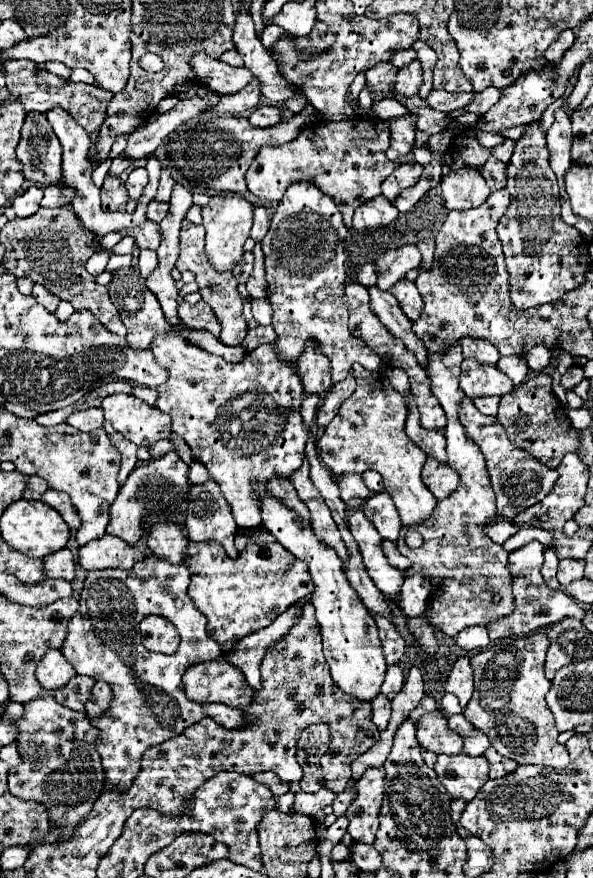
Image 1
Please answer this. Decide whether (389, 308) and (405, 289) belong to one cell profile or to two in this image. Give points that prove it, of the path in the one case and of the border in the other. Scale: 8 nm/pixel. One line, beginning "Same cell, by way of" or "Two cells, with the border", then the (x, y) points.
Two cells, with the border (389, 291), (395, 296), (395, 299), (397, 299), (397, 301), (399, 302), (402, 312), (412, 322)

